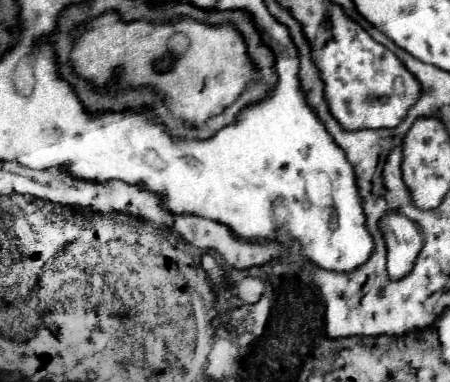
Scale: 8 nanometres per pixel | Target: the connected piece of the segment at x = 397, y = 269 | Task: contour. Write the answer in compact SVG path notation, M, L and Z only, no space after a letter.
M386 214L382 230L388 244L388 276L390 280L402 280L414 268L424 238L418 226L402 214Z

